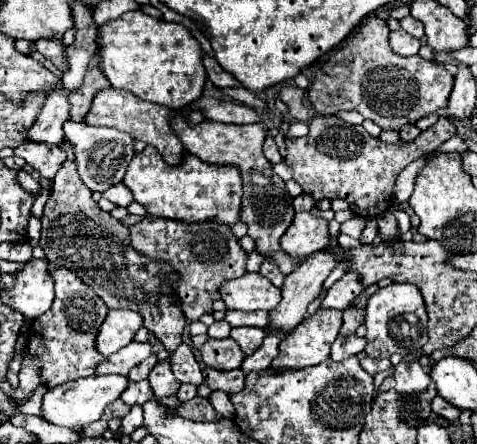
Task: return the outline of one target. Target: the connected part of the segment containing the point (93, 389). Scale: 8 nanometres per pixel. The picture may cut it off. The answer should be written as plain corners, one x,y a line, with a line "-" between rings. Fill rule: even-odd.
87,376
81,380
65,382
61,386
49,388
43,394
43,404
41,404
41,418
45,418
49,424
55,426
87,426
103,416
103,410
109,402
117,400
121,392
127,388
129,378
127,376

